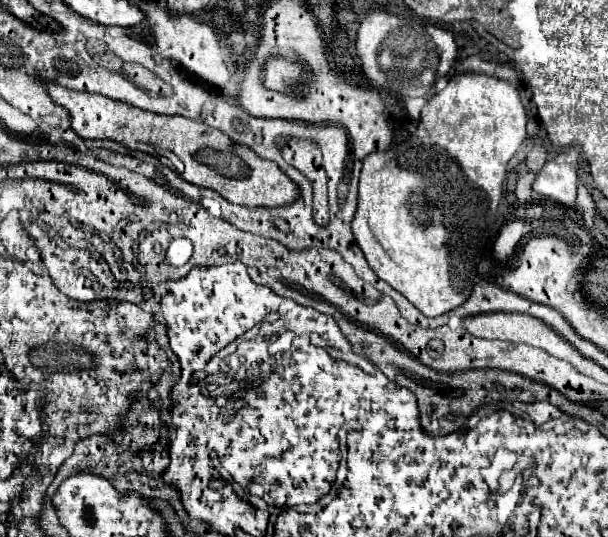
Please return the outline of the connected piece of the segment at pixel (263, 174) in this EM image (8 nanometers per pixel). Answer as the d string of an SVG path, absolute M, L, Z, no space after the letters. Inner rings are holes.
M46 81L44 87L50 99L68 111L70 125L82 139L110 139L132 151L142 151L156 157L160 157L162 151L172 151L184 163L186 169L182 177L188 183L218 191L226 201L236 205L268 207L292 203L292 199L296 199L296 183L292 183L288 175L276 167L276 163L260 159L252 149L234 143L226 133L212 129L200 121L192 121L182 115L172 117L148 113L130 103L116 101L98 93L74 91L54 81Z

